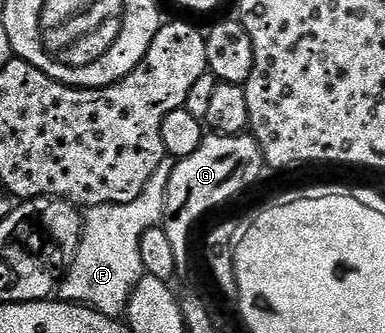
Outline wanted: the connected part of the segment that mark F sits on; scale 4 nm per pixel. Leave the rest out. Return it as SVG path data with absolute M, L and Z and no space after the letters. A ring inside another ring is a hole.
M165 154L162 165L154 169L154 177L146 181L146 189L142 189L134 201L107 203L83 212L78 253L58 284L58 295L63 302L79 303L113 317L125 314L133 289L145 275L142 233L163 224L164 198L177 162L173 155Z

